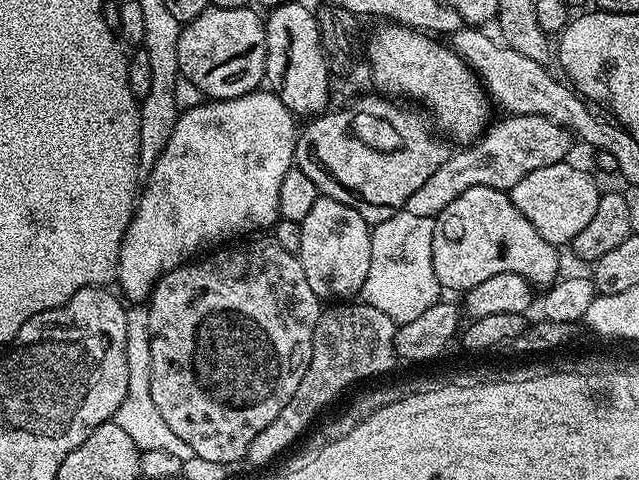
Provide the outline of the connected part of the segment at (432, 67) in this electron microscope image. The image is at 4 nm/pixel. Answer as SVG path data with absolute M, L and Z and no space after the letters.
M396 21L384 25L386 27L379 28L367 39L367 63L369 59L369 71L373 74L374 85L378 87L374 88L389 97L400 97L414 104L422 103L417 105L424 108L428 118L454 144L468 145L480 139L490 122L491 100L485 84L469 68L468 63L452 46L445 44L444 47L441 44L444 42L432 34Z

